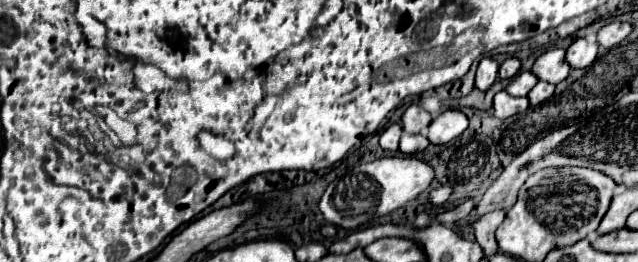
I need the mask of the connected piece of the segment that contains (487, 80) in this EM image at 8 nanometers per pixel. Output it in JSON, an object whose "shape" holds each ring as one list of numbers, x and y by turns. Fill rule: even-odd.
{"shape":[[484,57,476,69,476,87,480,91,486,91,494,83,496,73,498,73,498,63,492,57]]}

